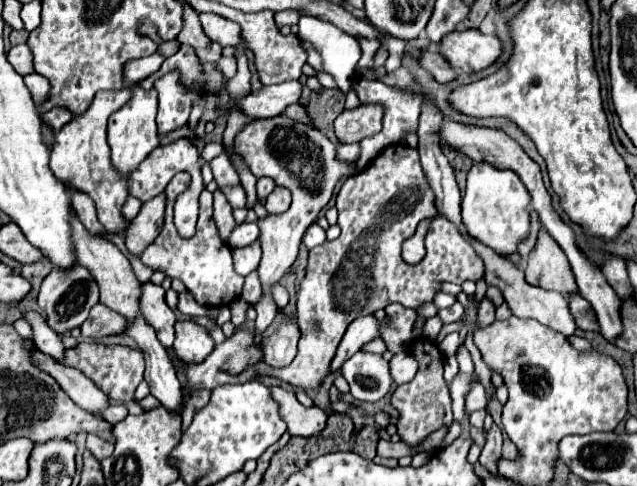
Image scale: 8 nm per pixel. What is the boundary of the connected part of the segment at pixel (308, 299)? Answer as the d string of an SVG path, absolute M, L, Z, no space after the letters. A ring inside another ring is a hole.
M392 145L386 147L384 153L380 153L372 165L368 165L364 171L348 177L340 191L336 195L335 207L339 215L337 223L341 228L340 237L334 241L326 241L314 249L308 251L308 265L306 275L298 289L298 325L302 329L302 337L298 343L298 353L294 361L286 367L270 367L263 360L256 365L256 371L260 375L276 377L292 387L300 387L304 391L318 389L324 379L332 373L332 359L336 355L338 343L346 331L346 327L362 315L374 313L378 309L384 309L390 303L402 303L404 307L416 309L424 301L432 301L434 293L438 291L440 281L450 281L462 285L466 279L478 281L484 275L484 263L478 257L478 253L468 245L468 241L448 223L446 219L438 217L432 189L428 187L424 179L424 171L420 167L418 151L412 151L412 147L406 145ZM432 217L432 225L428 229L428 235L424 239L426 255L420 263L410 265L402 259L402 243L410 239L416 233L416 227L422 219Z

